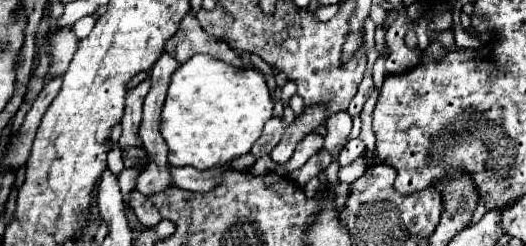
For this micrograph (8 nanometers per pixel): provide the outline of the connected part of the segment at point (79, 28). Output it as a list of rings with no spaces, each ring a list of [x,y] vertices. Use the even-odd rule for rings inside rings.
[[[85,16],[85,18],[81,18],[79,22],[75,22],[73,24],[73,32],[79,36],[79,40],[83,38],[83,36],[87,36],[89,32],[91,32],[91,28],[95,26],[95,20],[93,20],[93,16]]]

